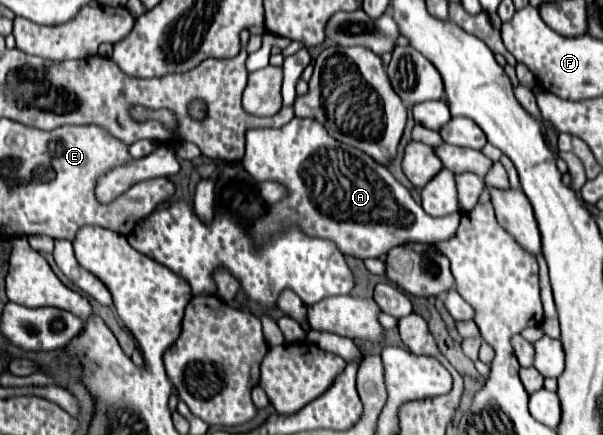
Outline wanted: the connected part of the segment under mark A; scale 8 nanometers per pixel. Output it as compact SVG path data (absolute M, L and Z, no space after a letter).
M293 117L287 125L279 129L249 129L247 131L247 151L243 157L245 171L255 181L279 181L287 187L289 195L271 207L271 213L253 225L253 237L257 243L267 241L275 231L289 223L297 223L307 235L331 239L345 255L353 255L359 259L367 257L385 257L389 249L405 245L405 243L439 243L449 239L459 227L459 213L447 217L431 217L423 211L421 205L415 203L411 193L395 181L395 177L387 171L385 165L377 163L373 157L339 143L333 139L321 123L313 119Z

